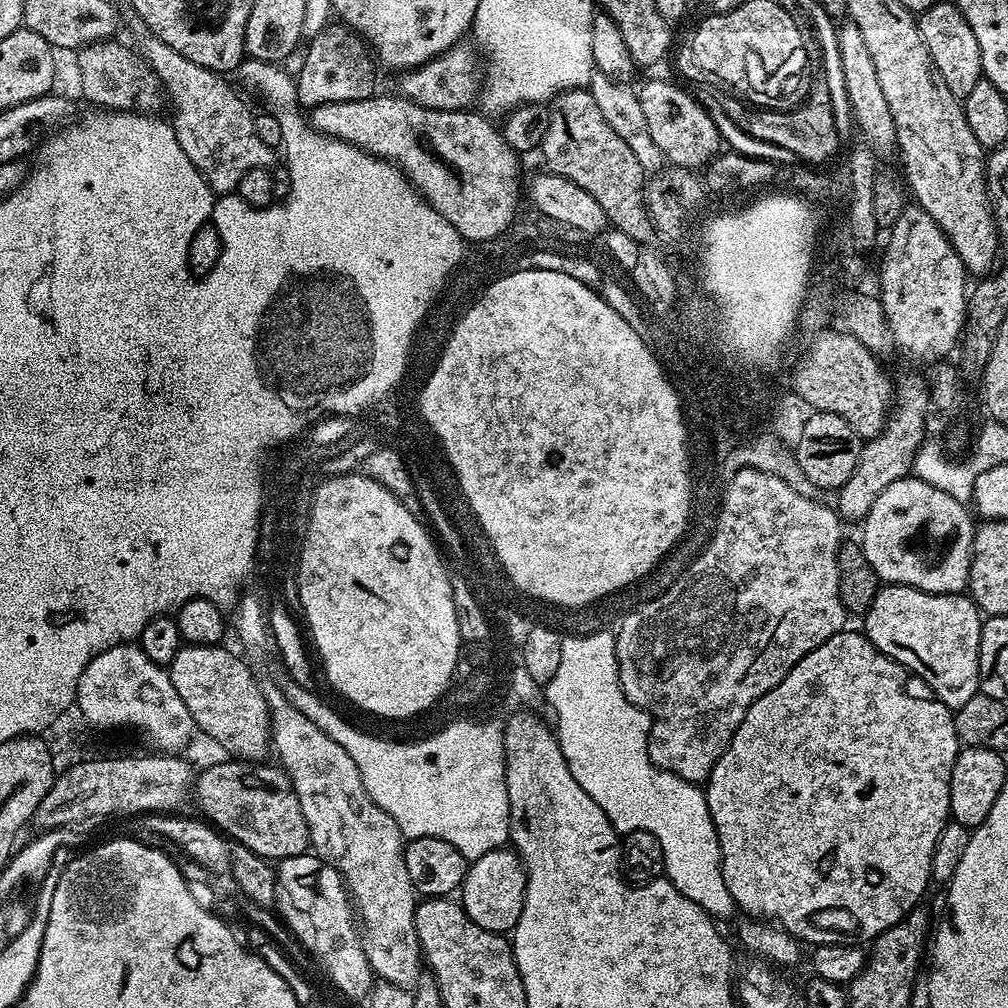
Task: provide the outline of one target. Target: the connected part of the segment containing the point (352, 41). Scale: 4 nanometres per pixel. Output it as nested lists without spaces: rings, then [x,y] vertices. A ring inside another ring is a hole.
[[[339,22],[329,23],[316,37],[307,41],[303,52],[304,65],[301,66],[300,73],[295,73],[294,79],[297,101],[305,109],[311,110],[323,104],[369,100],[377,91],[377,61],[369,45],[348,25]]]

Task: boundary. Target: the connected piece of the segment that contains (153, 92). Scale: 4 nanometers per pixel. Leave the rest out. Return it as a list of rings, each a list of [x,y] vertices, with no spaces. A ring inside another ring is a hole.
[[[100,40],[77,51],[76,66],[83,96],[94,103],[91,105],[109,111],[159,113],[166,104],[160,80],[137,49],[118,41]]]

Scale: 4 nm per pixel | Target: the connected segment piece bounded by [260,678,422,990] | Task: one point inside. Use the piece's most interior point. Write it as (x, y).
(348, 830)

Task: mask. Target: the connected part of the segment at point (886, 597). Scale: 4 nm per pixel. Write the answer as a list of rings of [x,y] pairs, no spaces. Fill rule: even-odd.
[[[889,584],[881,587],[880,592],[876,595],[874,602],[870,606],[870,610],[864,613],[862,623],[864,623],[864,628],[862,627],[863,635],[867,636],[868,641],[874,645],[879,652],[886,654],[891,660],[899,662],[911,675],[913,672],[914,675],[921,676],[921,678],[932,687],[932,689],[930,689],[931,695],[935,697],[935,699],[941,700],[948,708],[955,710],[966,706],[966,702],[970,702],[970,698],[974,698],[980,692],[980,626],[982,623],[982,613],[974,601],[972,601],[971,595],[934,594],[926,590],[911,588],[905,584]]]

